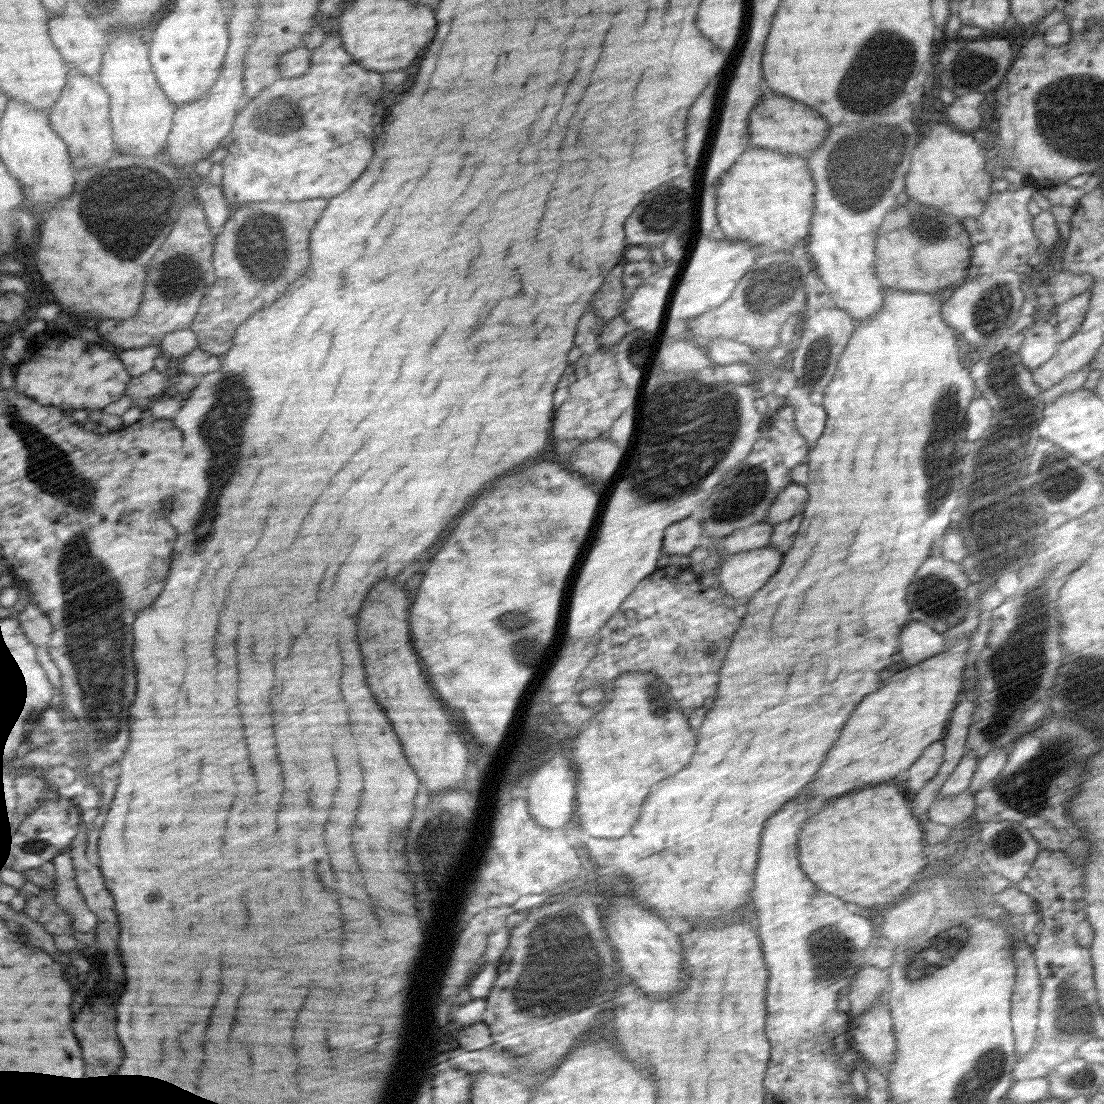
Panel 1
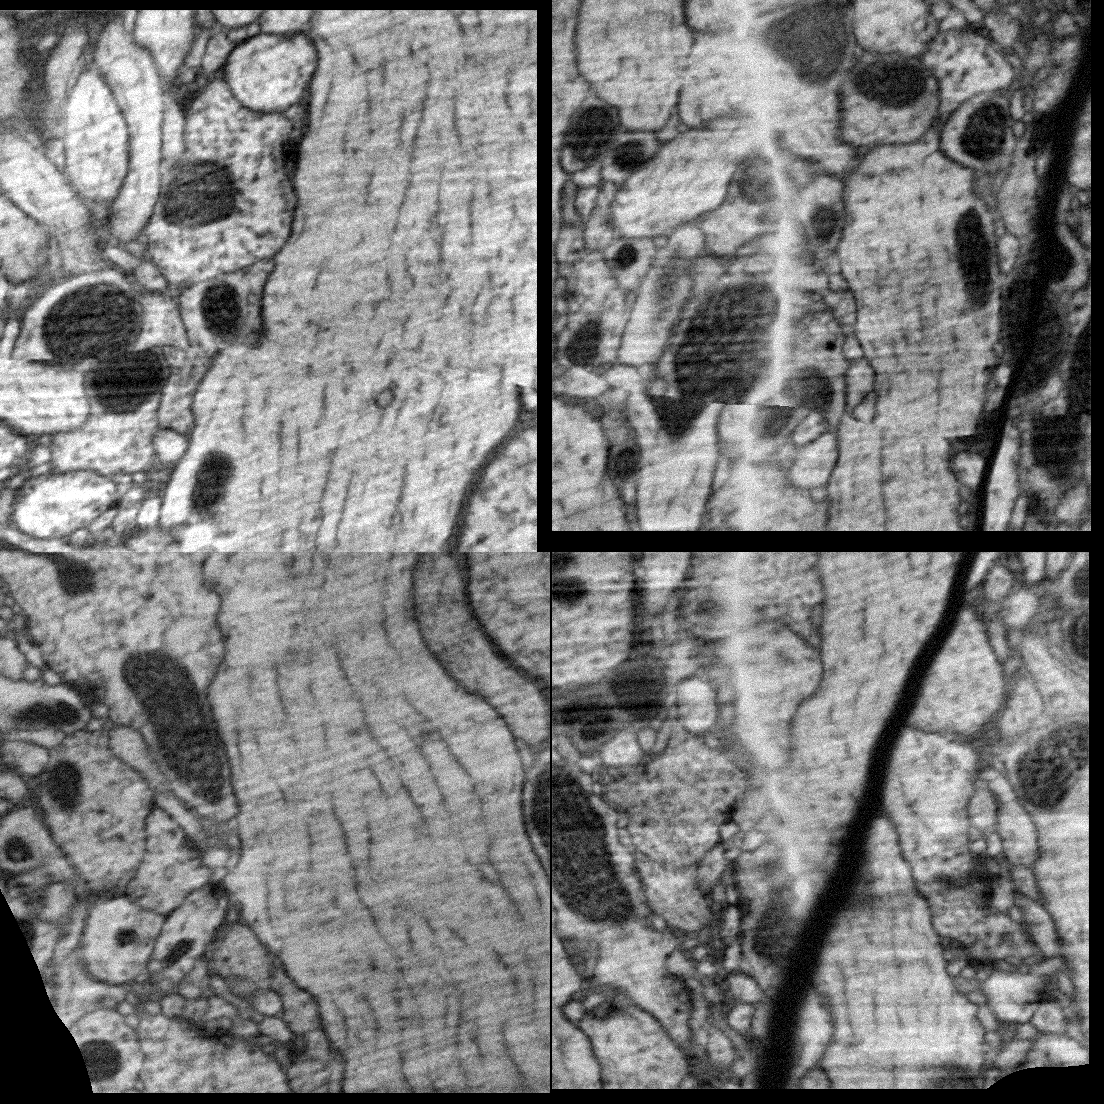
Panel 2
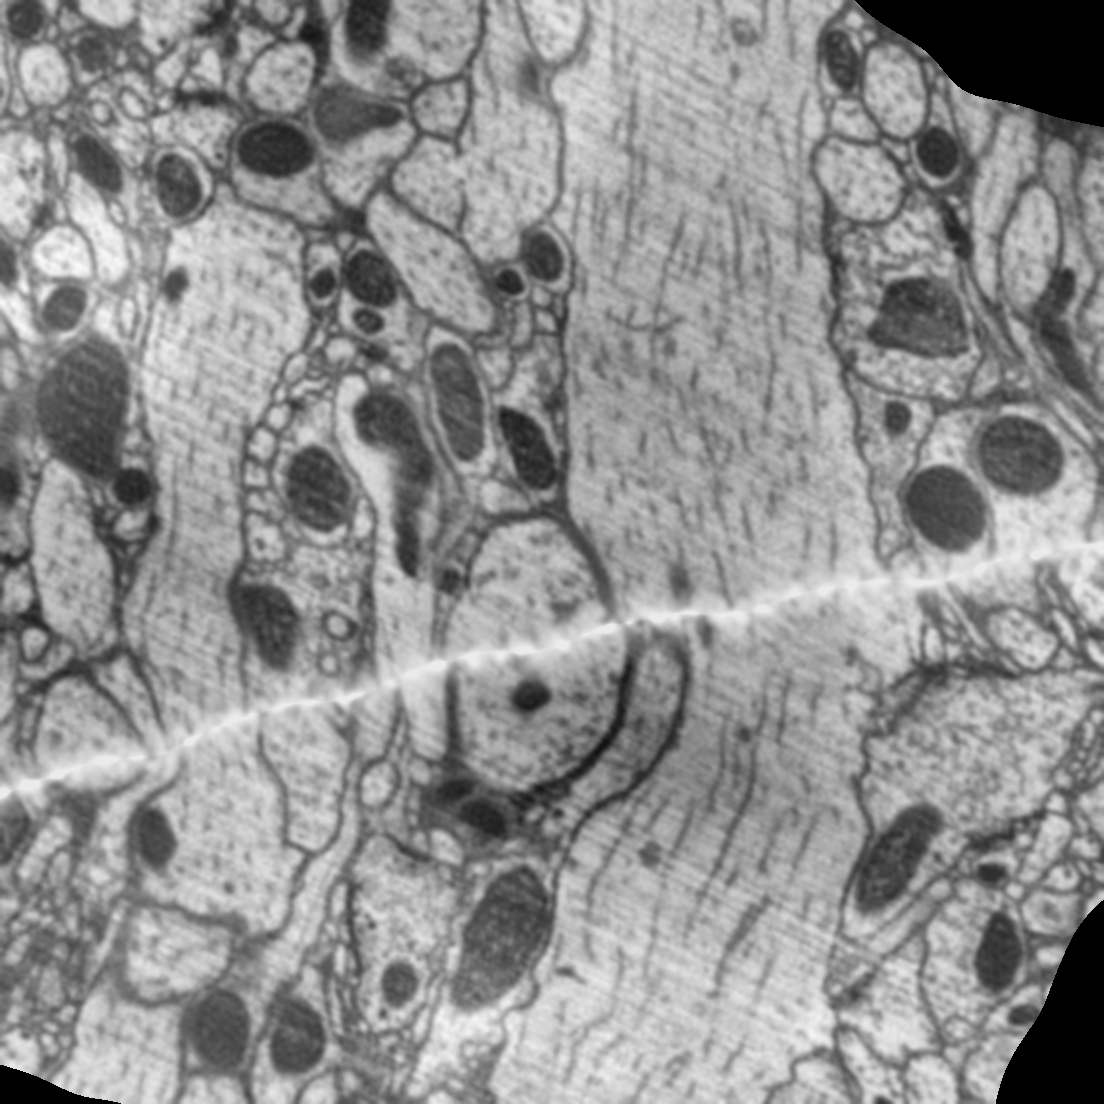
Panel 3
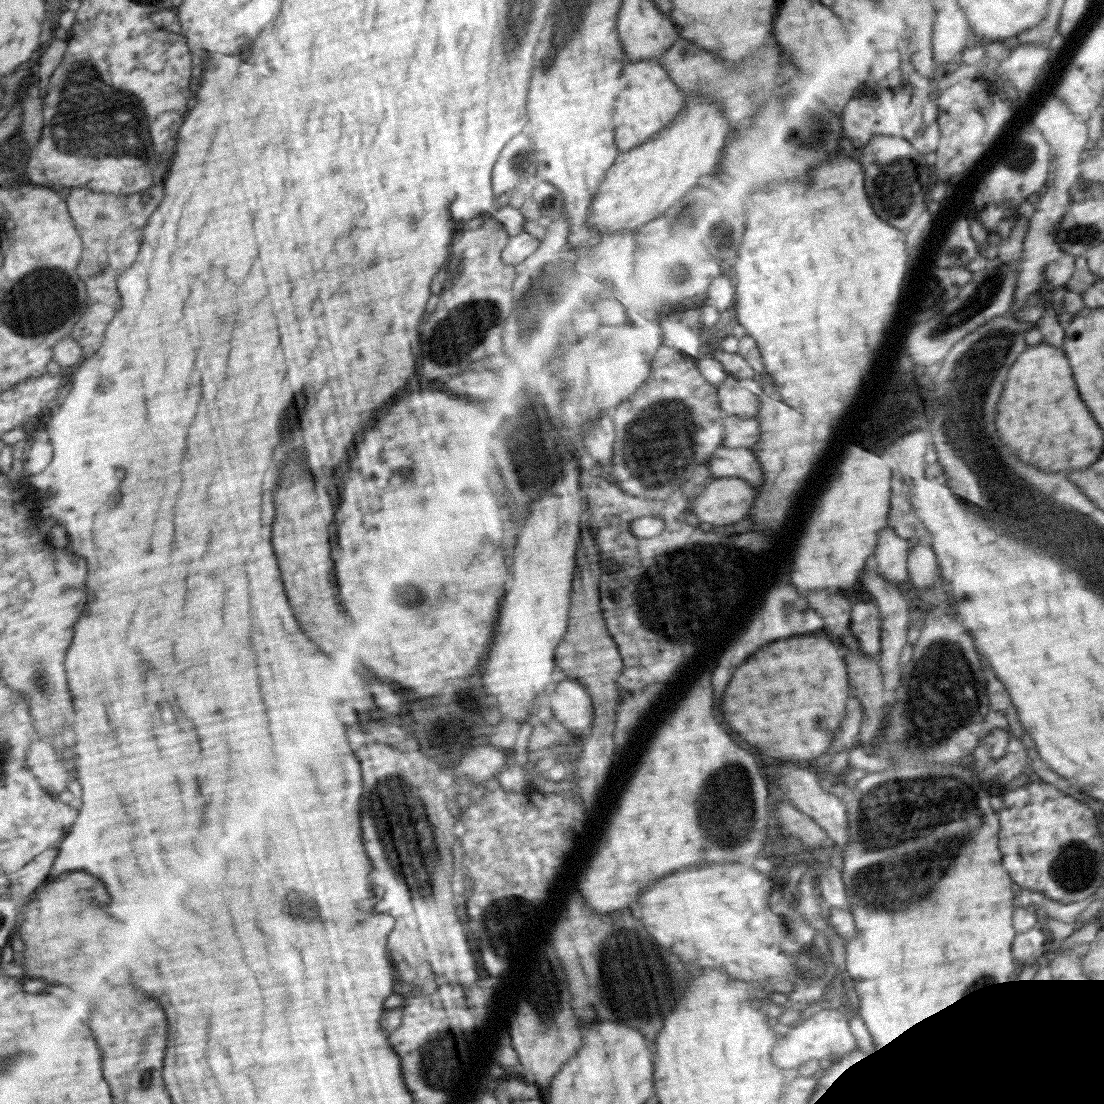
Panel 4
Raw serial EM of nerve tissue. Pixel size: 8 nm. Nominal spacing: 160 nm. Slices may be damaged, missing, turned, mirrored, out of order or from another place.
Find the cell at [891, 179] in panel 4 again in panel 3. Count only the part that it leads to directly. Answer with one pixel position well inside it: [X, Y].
[182, 184]

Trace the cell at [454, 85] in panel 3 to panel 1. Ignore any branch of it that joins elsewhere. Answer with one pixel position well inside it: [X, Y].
[776, 124]

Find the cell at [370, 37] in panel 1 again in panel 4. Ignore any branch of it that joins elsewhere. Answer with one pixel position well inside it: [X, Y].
[221, 13]

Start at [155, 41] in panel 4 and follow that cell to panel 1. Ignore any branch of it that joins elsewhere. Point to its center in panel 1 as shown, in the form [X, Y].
[306, 137]

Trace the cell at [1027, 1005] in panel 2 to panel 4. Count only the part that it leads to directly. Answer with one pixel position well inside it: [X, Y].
[827, 1035]

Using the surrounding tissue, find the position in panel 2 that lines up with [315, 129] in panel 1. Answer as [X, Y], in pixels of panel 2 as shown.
[237, 198]

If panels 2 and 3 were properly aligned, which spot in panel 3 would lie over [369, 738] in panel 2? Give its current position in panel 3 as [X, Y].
[705, 866]

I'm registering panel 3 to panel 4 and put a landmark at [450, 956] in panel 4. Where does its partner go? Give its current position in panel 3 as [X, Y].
[450, 1032]

